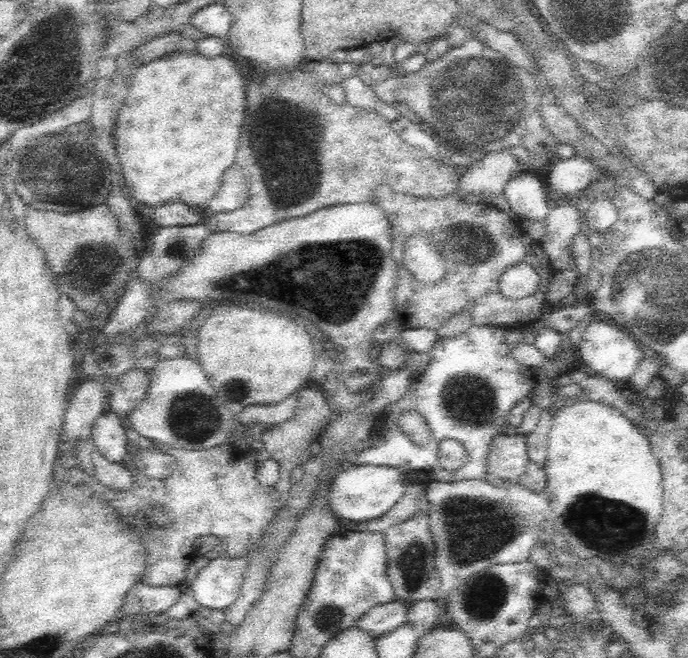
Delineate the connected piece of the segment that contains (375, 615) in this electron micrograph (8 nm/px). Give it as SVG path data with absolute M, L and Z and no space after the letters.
M390 602L367 610L355 627L377 638L407 624L408 606L401 602Z

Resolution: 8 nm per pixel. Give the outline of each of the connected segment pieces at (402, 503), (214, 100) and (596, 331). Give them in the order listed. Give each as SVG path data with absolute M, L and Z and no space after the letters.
M412 480L411 483L405 485L402 498L399 498L398 502L396 502L386 514L368 522L339 520L340 528L342 528L342 530L366 530L384 533L385 530L388 530L391 526L404 522L419 512L418 505L420 504L418 504L418 498L420 498L420 495L424 496L423 487L417 485L417 483Z
M171 52L148 64L140 65L129 80L129 92L115 119L113 131L113 138L116 142L115 153L120 166L122 166L123 181L129 197L136 198L142 204L152 206L152 209L166 204L166 202L184 202L184 204L194 208L198 206L197 210L203 210L206 207L204 204L207 204L210 199L216 198L218 190L221 190L222 178L226 170L229 170L230 166L234 164L234 156L238 150L238 136L240 136L240 126L244 122L244 108L246 108L246 89L244 86L246 86L246 78L238 72L234 60L222 55L206 57L199 52Z
M590 322L584 328L582 340L574 346L578 361L583 363L585 370L590 370L592 376L600 374L608 380L626 380L630 378L643 359L649 355L645 350L640 350L637 342L634 342L626 332L612 324L604 322Z

